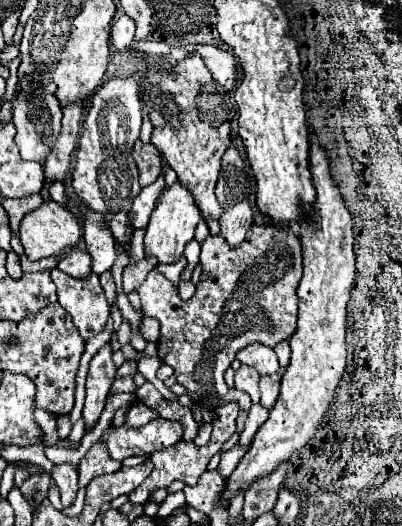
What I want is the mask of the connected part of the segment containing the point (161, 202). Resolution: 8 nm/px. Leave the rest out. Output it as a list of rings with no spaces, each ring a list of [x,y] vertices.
[[[176,181],[170,189],[166,189],[160,195],[156,209],[150,215],[146,235],[144,235],[146,257],[156,257],[158,263],[176,263],[184,255],[186,245],[194,239],[194,229],[200,219],[202,215],[198,207],[194,207],[194,199],[190,199],[190,193]]]

